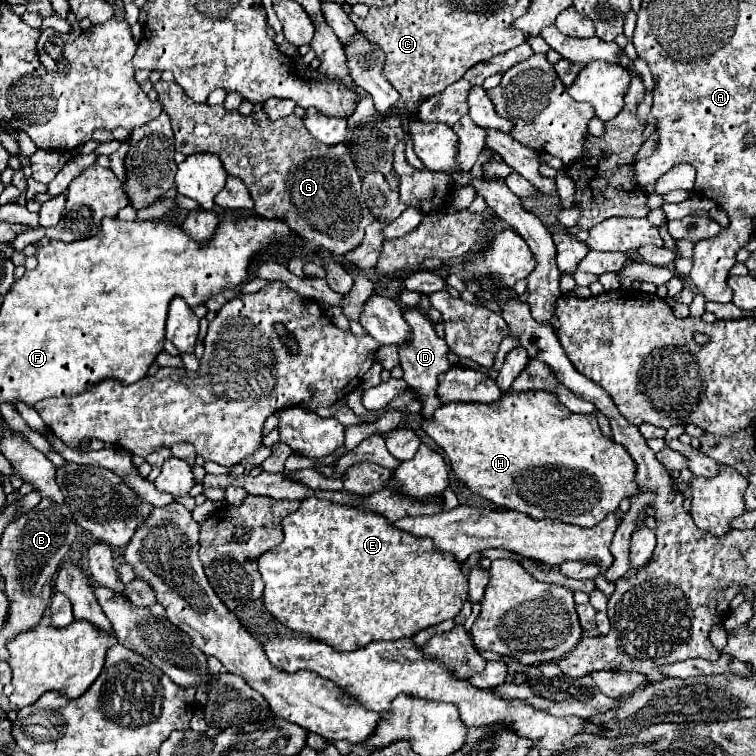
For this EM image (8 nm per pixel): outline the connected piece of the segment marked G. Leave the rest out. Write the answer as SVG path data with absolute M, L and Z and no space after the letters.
M157 81L155 89L159 93L159 101L163 109L171 117L171 127L175 133L175 149L183 155L193 153L215 153L221 157L225 171L233 177L239 177L253 201L255 213L267 219L283 219L291 231L305 237L307 241L325 247L325 251L333 255L345 255L353 251L365 233L365 227L373 223L377 217L369 211L361 197L361 175L351 159L347 143L339 143L333 147L325 147L311 137L307 127L303 125L303 117L283 117L279 121L271 121L263 109L253 111L251 115L243 117L237 109L225 109L223 105L211 107L207 103L195 103L191 97L177 83Z

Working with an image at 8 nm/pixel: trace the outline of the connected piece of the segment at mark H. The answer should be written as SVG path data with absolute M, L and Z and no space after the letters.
M507 391L507 393L503 393L503 397L499 401L487 403L487 405L485 403L445 403L439 409L435 409L431 419L423 419L421 427L447 453L447 457L451 461L451 469L473 493L479 493L481 497L493 501L497 507L527 513L533 519L555 519L555 521L563 521L563 523L571 523L571 525L579 525L579 527L595 527L607 513L617 509L617 505L623 497L633 497L639 493L639 487L633 481L635 463L631 461L631 455L623 449L623 445L607 439L601 433L595 415L571 413L569 409L563 409L563 405L559 405L559 399L553 393L547 393L547 391L521 391L521 393Z

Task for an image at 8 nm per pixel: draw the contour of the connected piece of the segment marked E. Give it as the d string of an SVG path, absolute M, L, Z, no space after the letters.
M307 497L295 513L283 519L283 533L283 543L259 557L259 571L265 581L265 607L291 631L325 641L335 649L355 651L371 641L413 637L425 627L453 619L469 599L467 577L455 557L439 553L429 537L415 537L397 529L379 513Z

